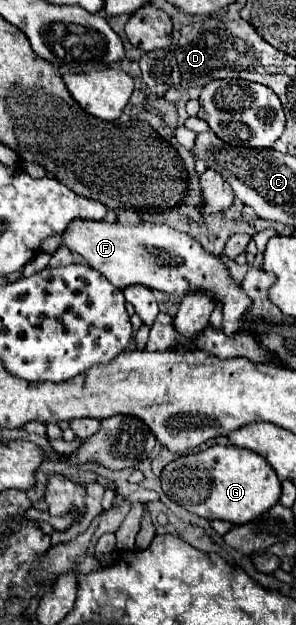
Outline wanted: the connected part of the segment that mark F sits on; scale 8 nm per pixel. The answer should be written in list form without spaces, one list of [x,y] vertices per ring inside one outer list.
[[[75,218],[61,232],[61,246],[79,254],[87,264],[101,272],[113,286],[123,288],[131,284],[143,284],[153,290],[183,296],[191,290],[207,290],[215,300],[223,300],[223,330],[231,336],[249,306],[249,298],[241,292],[239,284],[229,276],[221,260],[201,248],[197,240],[185,232],[173,230],[165,224],[135,224],[123,226],[119,222],[97,222]]]

